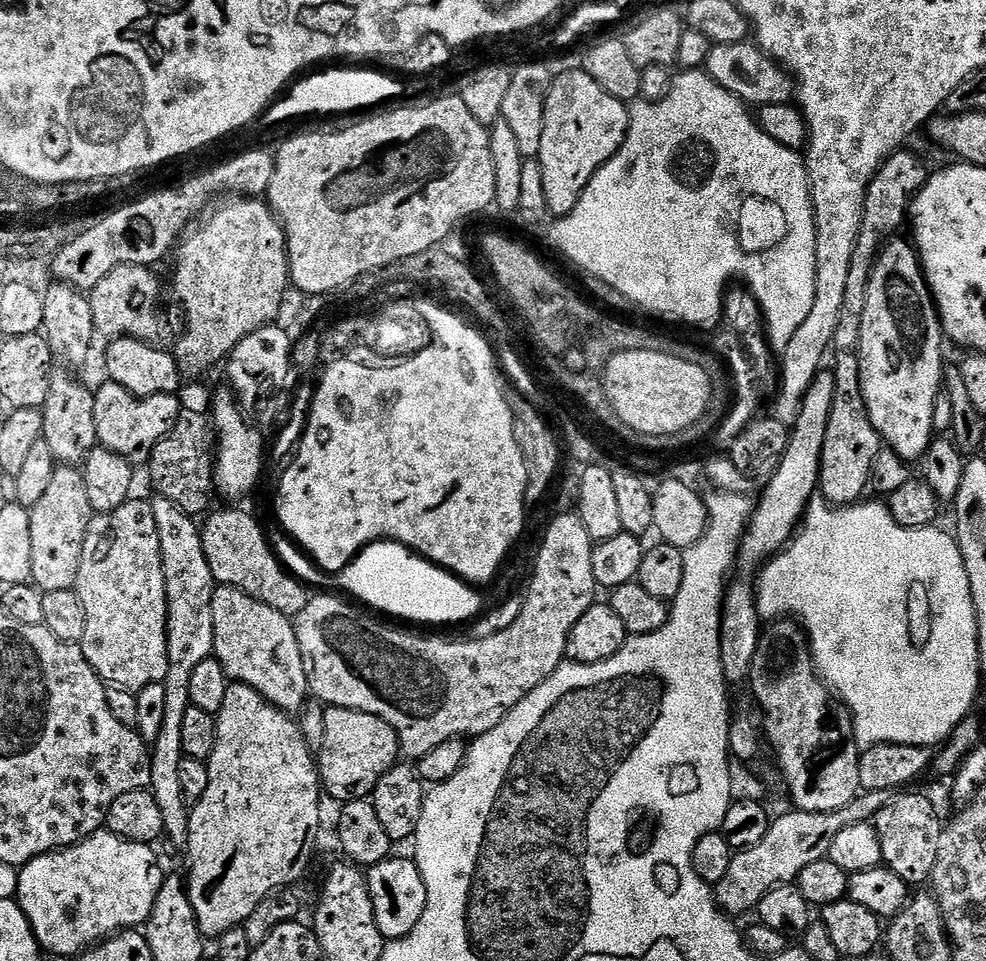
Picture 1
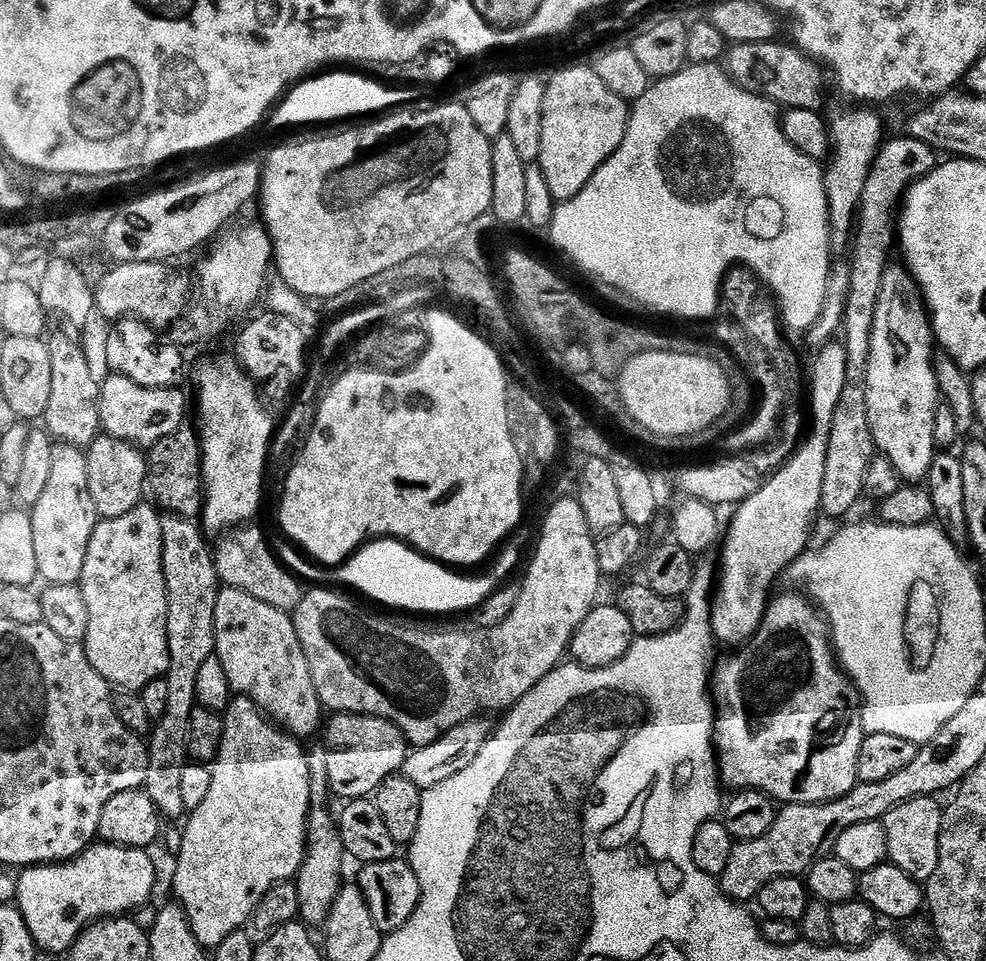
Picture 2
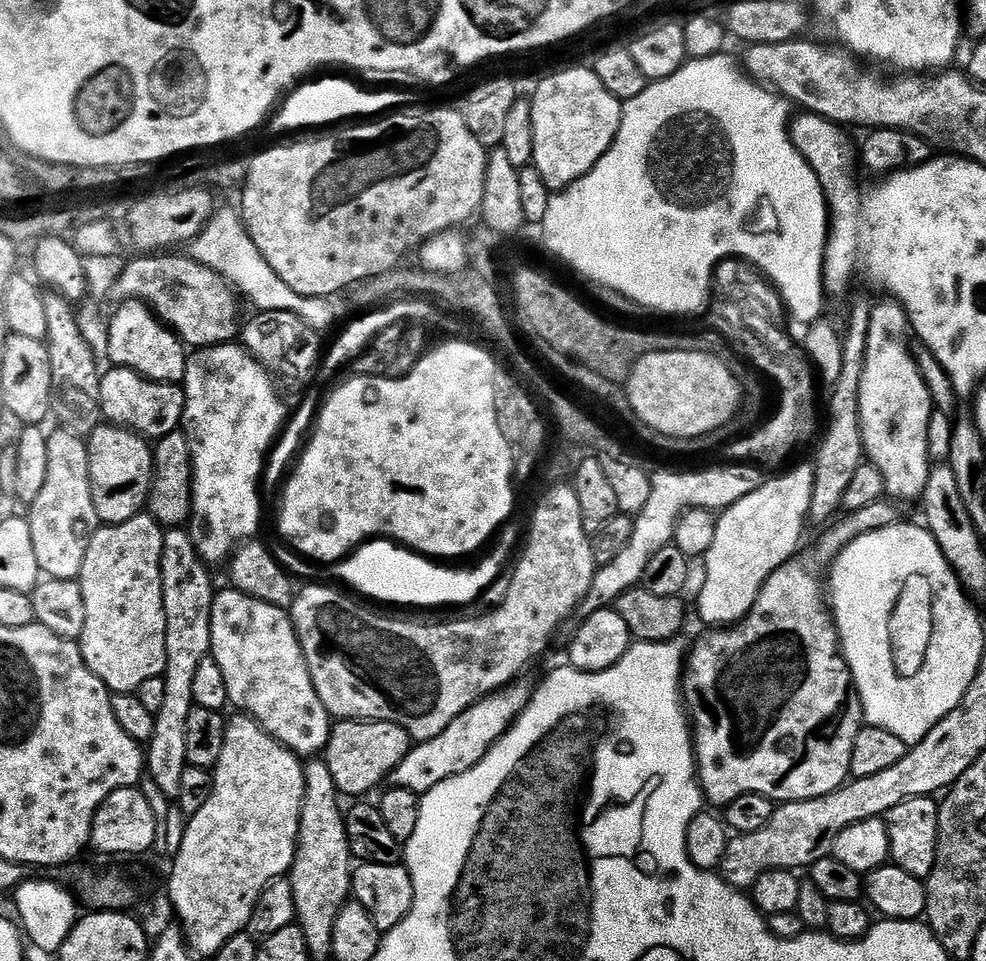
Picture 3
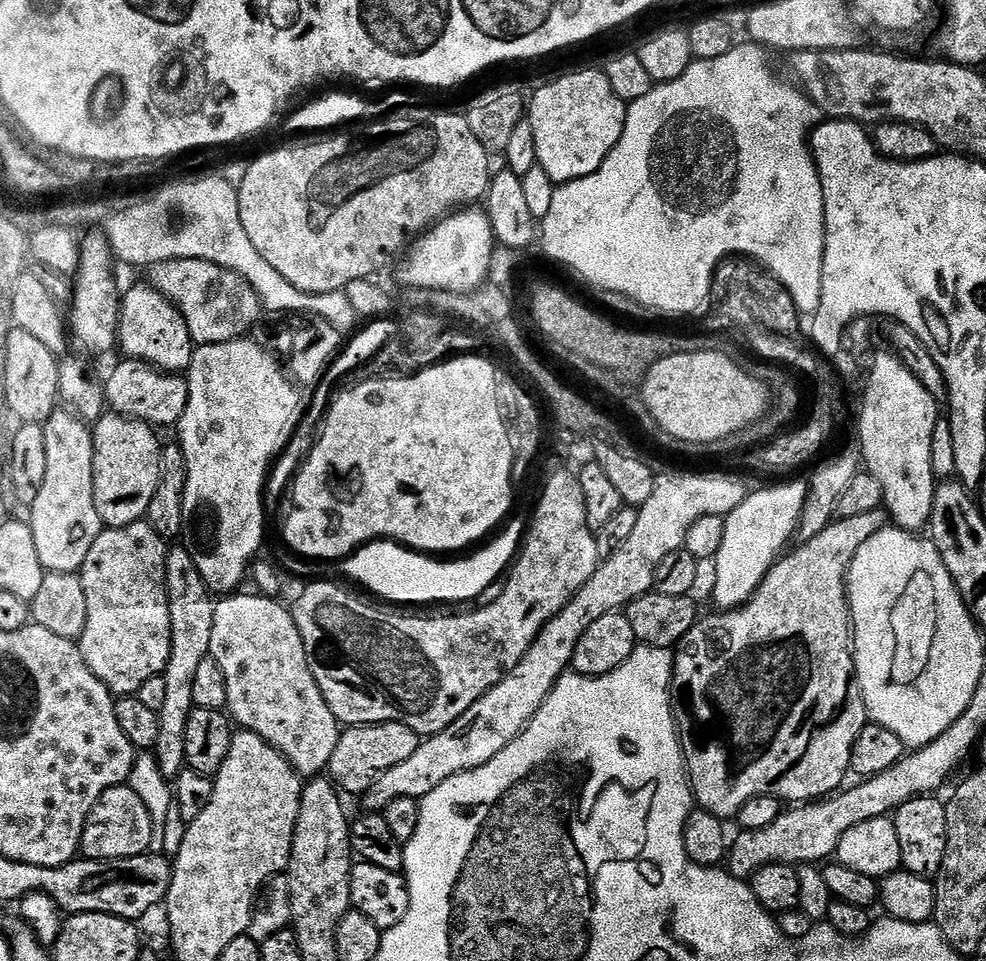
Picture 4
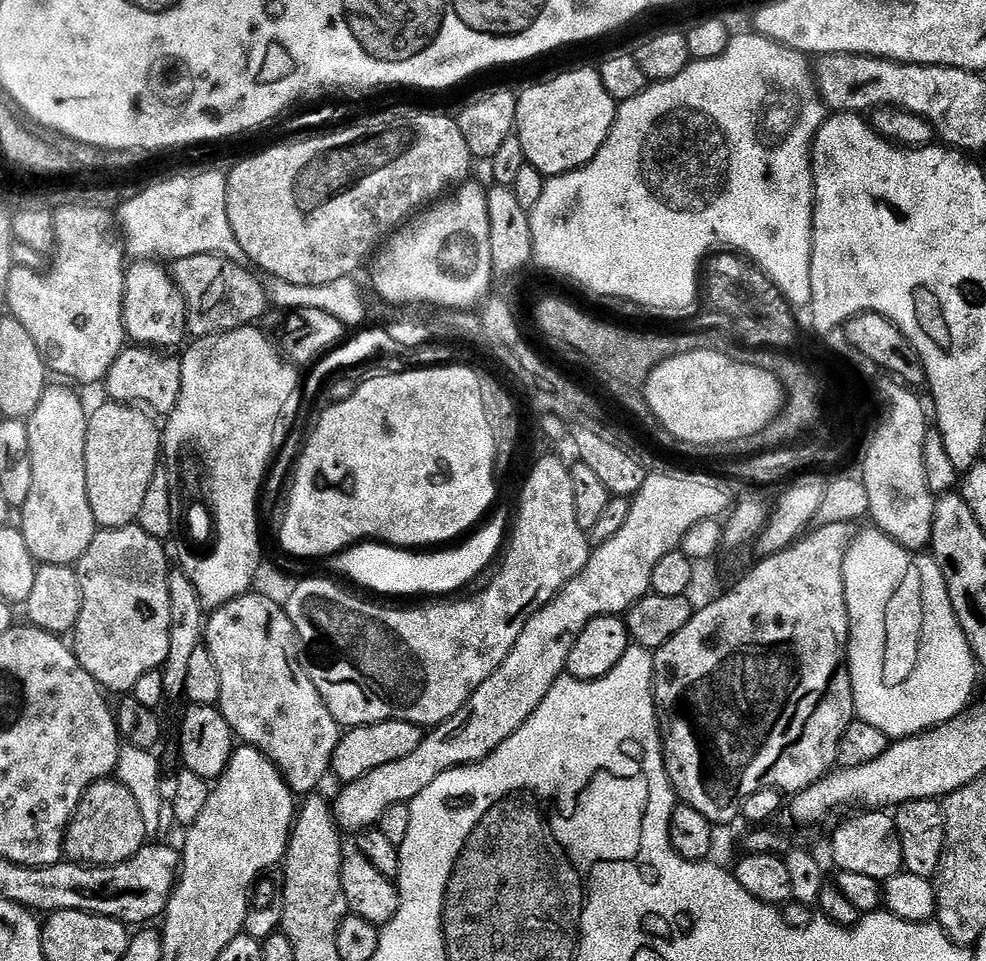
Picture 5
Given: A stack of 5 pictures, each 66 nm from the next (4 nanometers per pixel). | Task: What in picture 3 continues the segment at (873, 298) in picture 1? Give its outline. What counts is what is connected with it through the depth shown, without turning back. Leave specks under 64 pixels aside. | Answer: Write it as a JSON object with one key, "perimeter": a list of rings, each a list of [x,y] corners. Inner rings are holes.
{"perimeter":[[[884,298],[885,300],[881,304],[877,303],[872,309],[872,317],[870,318],[870,330],[868,331],[868,337],[862,341],[862,348],[864,348],[864,369],[860,372],[860,389],[854,392],[854,399],[858,402],[860,407],[860,425],[862,426],[862,442],[864,443],[864,455],[867,463],[873,464],[880,474],[882,474],[882,480],[884,482],[885,493],[891,499],[897,502],[905,502],[904,500],[916,500],[919,501],[924,495],[926,490],[926,478],[930,478],[930,470],[934,467],[933,461],[928,459],[928,447],[926,446],[926,433],[928,427],[930,427],[930,418],[934,411],[934,405],[932,402],[932,395],[930,390],[926,390],[926,382],[922,378],[920,373],[920,367],[916,364],[916,357],[914,355],[913,345],[908,345],[908,336],[910,340],[910,325],[908,322],[908,316],[904,312],[904,307],[891,298]]]}

